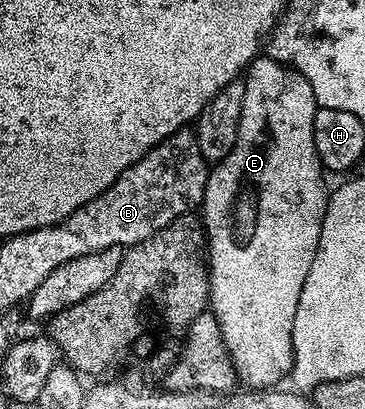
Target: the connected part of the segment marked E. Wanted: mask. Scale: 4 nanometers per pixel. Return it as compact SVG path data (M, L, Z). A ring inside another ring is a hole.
M258 57L249 64L244 76L245 100L243 101L243 117L239 117L239 137L235 141L235 149L227 153L227 157L216 164L209 172L209 180L205 186L203 200L203 222L207 240L207 262L209 265L209 305L223 333L225 348L233 367L237 370L238 380L253 389L269 389L272 383L288 376L293 370L293 326L295 325L295 309L299 305L299 293L303 293L303 281L307 281L307 273L311 273L311 261L315 261L315 253L319 245L319 233L323 229L325 206L329 200L324 179L326 172L321 166L321 158L315 149L315 113L317 102L311 85L296 69L268 57Z

